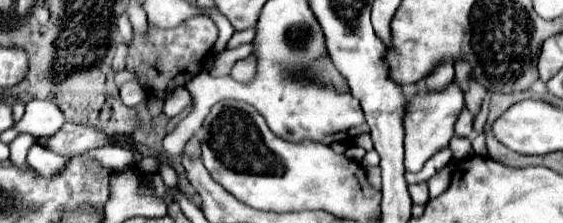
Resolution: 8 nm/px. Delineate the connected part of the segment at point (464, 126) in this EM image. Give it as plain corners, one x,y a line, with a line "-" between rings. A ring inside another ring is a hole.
467,108
459,114
459,118
455,122
455,134
457,136
471,136
473,134
473,114

